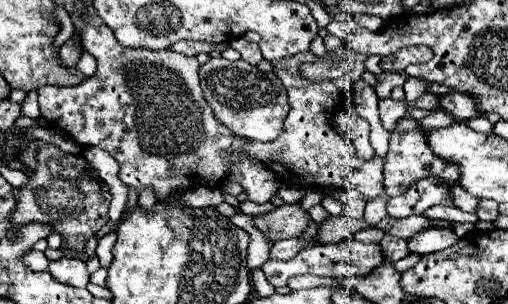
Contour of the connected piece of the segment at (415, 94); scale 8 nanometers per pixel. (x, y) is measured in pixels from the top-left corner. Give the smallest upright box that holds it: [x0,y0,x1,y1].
[404,77,426,103]

